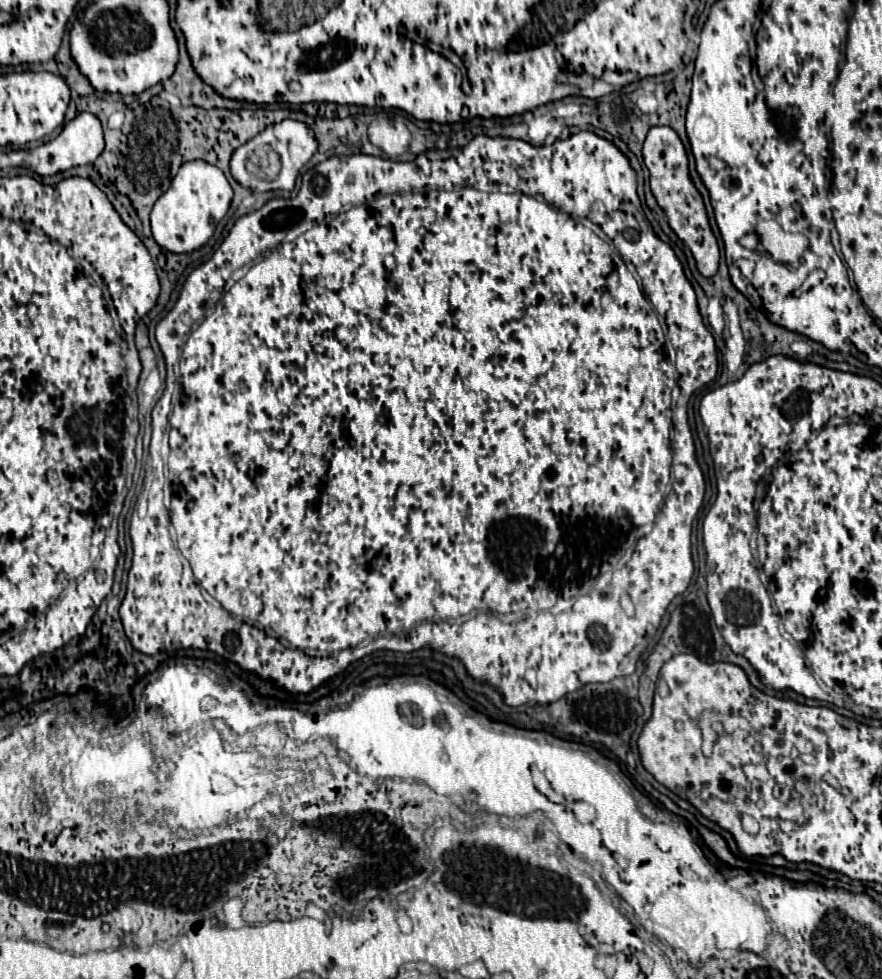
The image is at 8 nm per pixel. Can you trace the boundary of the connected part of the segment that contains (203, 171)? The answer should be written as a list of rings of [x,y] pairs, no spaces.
[[[206,161],[184,163],[178,169],[170,189],[158,197],[150,213],[152,235],[156,243],[172,253],[190,253],[202,247],[212,237],[216,221],[226,215],[232,195],[234,193],[226,175],[216,165],[210,165]]]

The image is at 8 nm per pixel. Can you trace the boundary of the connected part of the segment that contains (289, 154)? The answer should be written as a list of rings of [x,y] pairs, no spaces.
[[[284,119],[280,123],[268,125],[262,133],[240,145],[230,161],[232,177],[254,191],[292,191],[296,185],[298,171],[304,167],[304,163],[310,161],[310,157],[318,151],[318,139],[314,137],[314,131],[308,123],[296,121],[296,119]]]

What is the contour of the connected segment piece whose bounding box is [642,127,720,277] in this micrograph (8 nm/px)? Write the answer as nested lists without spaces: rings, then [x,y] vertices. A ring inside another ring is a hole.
[[[652,127],[650,133],[646,135],[642,153],[644,153],[644,163],[650,171],[652,193],[656,197],[658,205],[664,209],[670,227],[692,251],[692,255],[696,259],[696,265],[698,265],[698,271],[704,277],[712,277],[718,271],[720,251],[718,251],[716,237],[712,235],[712,229],[710,229],[710,223],[708,223],[708,215],[706,215],[702,195],[690,179],[688,153],[686,153],[678,133],[670,127]]]

